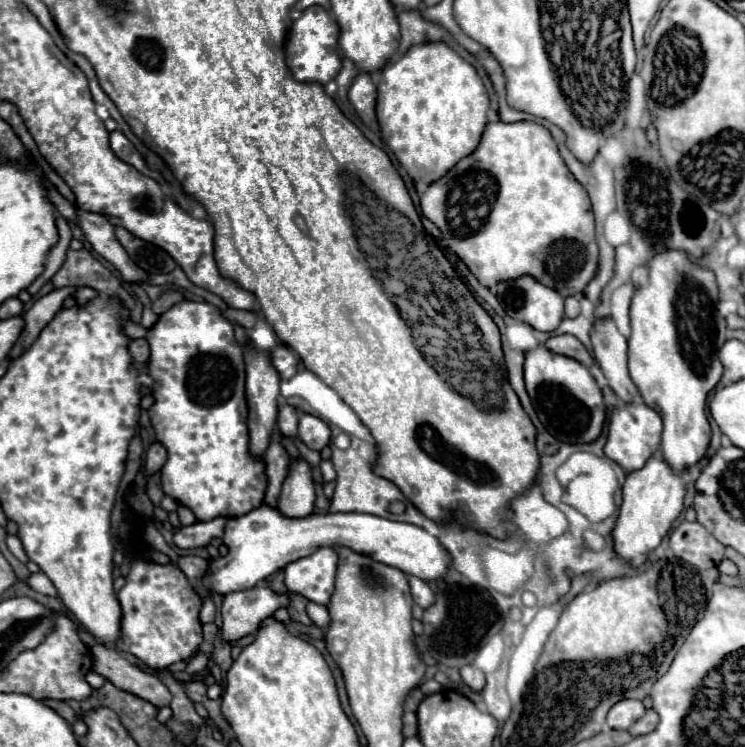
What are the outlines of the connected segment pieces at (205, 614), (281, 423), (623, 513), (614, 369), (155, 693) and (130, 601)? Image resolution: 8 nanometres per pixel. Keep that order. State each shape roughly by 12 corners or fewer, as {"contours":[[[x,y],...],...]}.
{"contours":[[[205,597],[201,609],[201,621],[211,623],[215,619],[215,603]],[[281,403],[277,427],[285,437],[297,435],[297,411]],[[659,455],[629,473],[613,551],[641,567],[683,511]],[[613,319],[595,321],[595,359],[623,403],[639,399],[627,339]],[[91,647],[93,671],[155,707],[165,685],[115,647]],[[133,557],[121,643],[153,671],[203,641],[177,565]]]}

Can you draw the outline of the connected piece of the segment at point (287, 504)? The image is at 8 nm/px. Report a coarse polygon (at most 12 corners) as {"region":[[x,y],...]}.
{"region":[[305,459],[289,465],[277,511],[301,519],[313,513],[315,491]]}

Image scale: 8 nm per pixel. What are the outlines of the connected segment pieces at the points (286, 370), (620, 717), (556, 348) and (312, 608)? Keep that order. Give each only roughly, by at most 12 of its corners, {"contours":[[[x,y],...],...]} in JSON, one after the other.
{"contours":[[[279,345],[271,351],[281,379],[291,379],[299,367],[297,355]],[[623,699],[609,709],[611,729],[629,729],[645,707],[637,699]],[[573,335],[549,337],[551,353],[571,357],[585,367],[595,363]],[[309,603],[309,617],[327,629],[331,615],[325,607]]]}

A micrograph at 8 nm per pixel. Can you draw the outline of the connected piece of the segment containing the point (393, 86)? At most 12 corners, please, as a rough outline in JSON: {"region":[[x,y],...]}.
{"region":[[445,43],[377,83],[377,121],[413,181],[471,155],[489,95]]}

